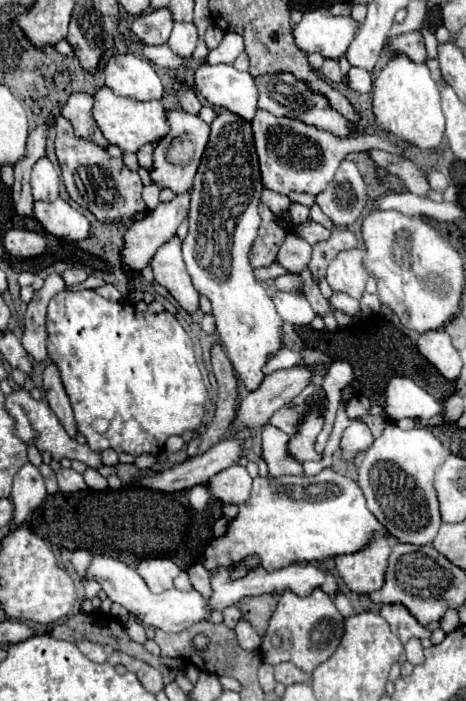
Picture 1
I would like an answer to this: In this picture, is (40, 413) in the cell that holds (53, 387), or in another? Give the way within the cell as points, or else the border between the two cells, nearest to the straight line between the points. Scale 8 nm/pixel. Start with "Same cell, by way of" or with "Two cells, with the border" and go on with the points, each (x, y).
Two cells, with the border (44, 399), (49, 404), (49, 407), (56, 413), (58, 420), (60, 420), (62, 426), (66, 429), (66, 432), (72, 438), (75, 438)

